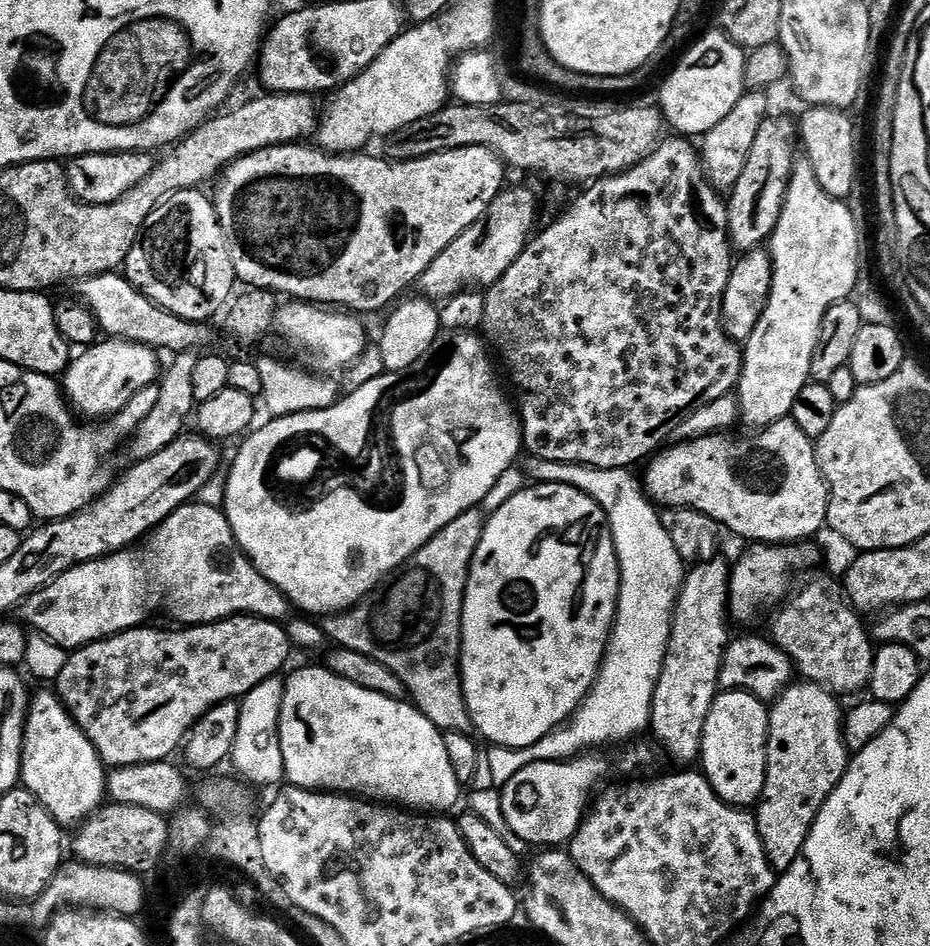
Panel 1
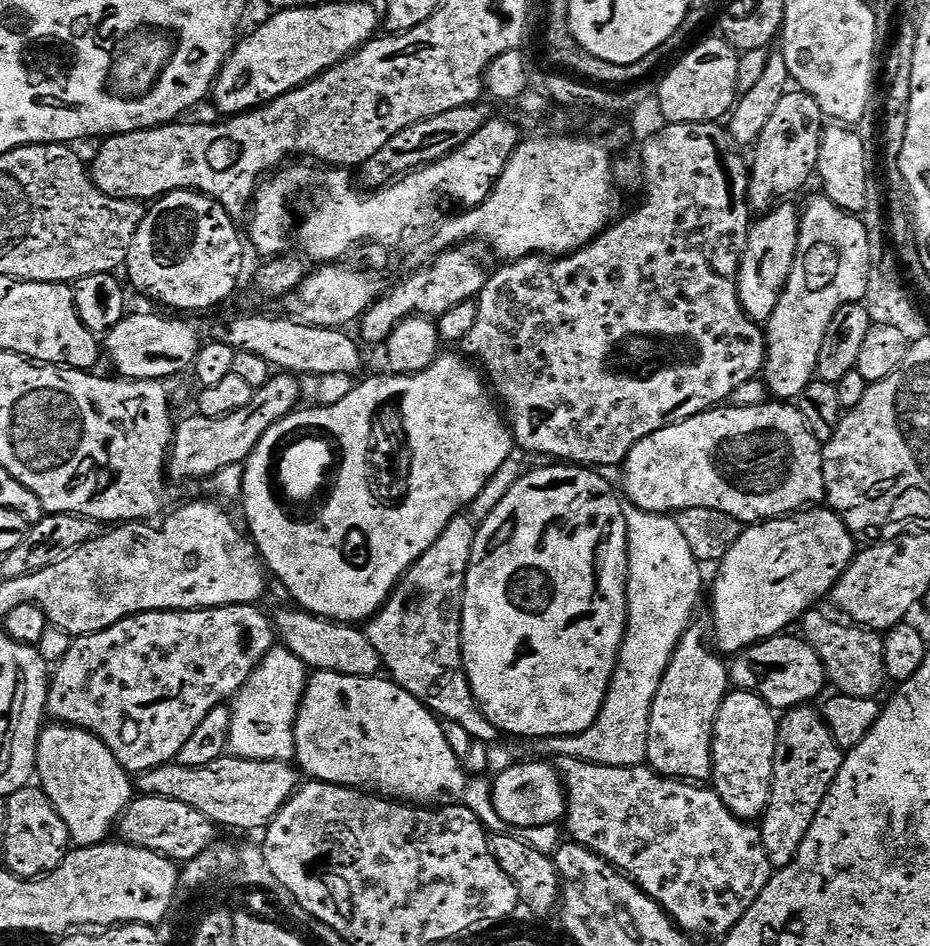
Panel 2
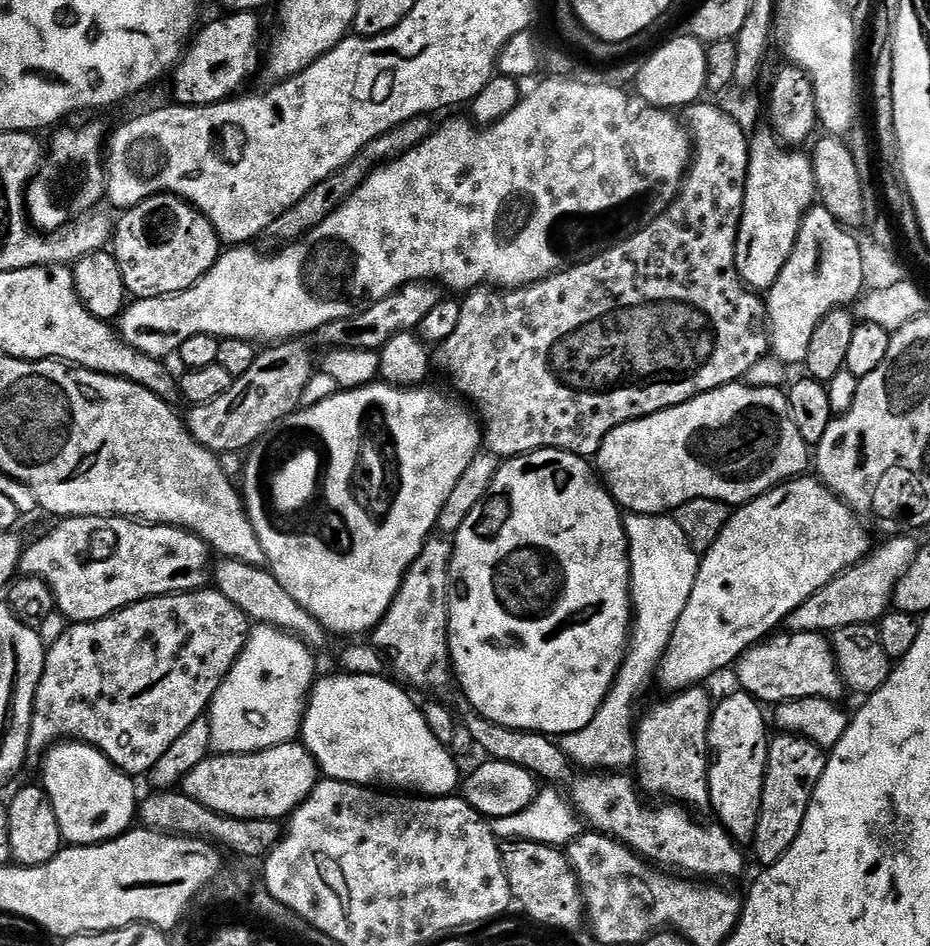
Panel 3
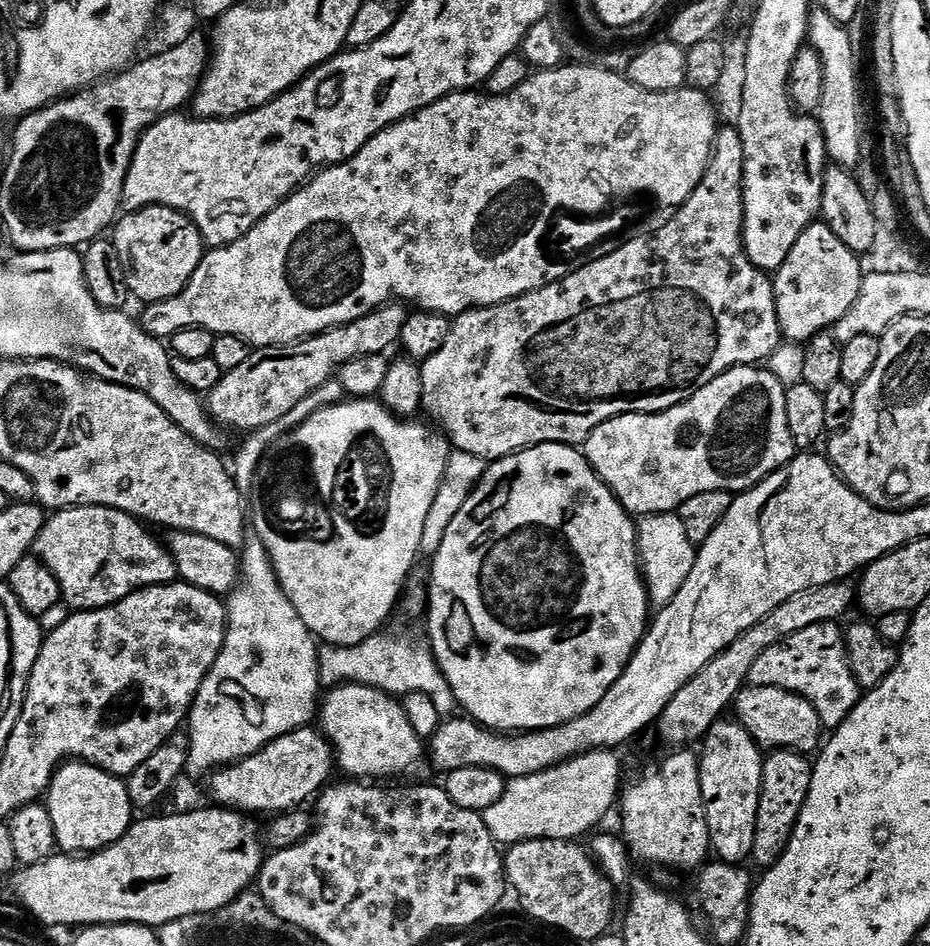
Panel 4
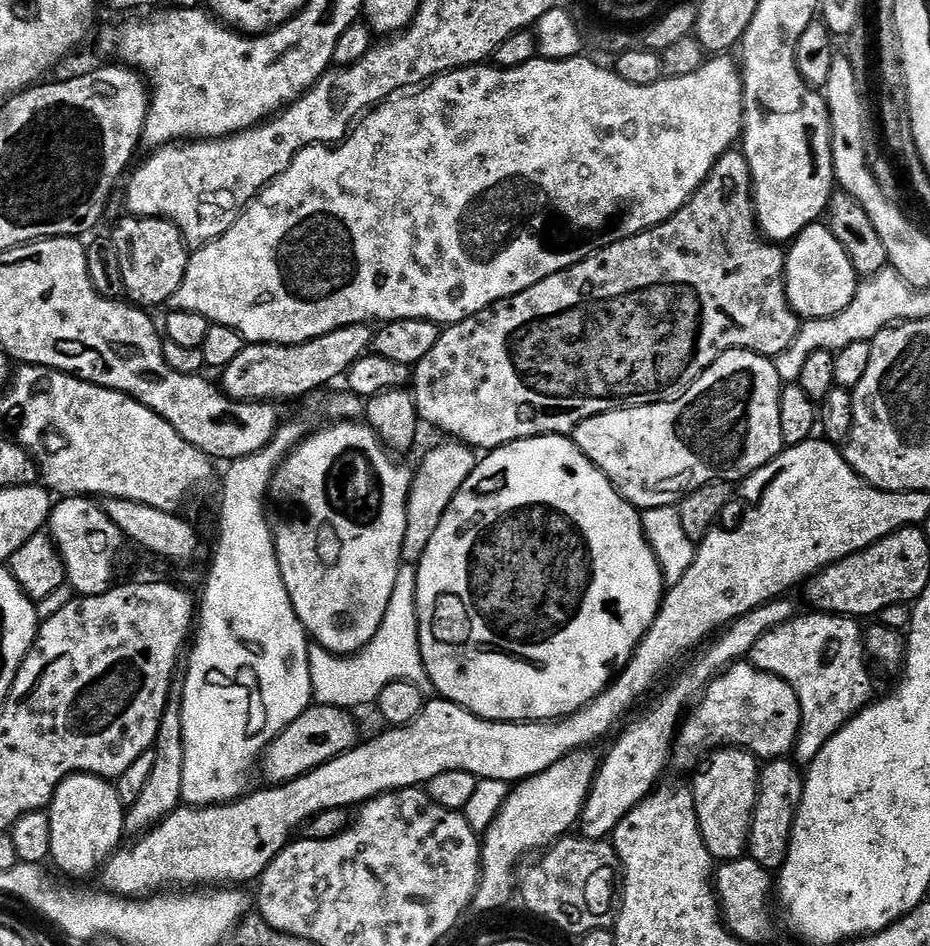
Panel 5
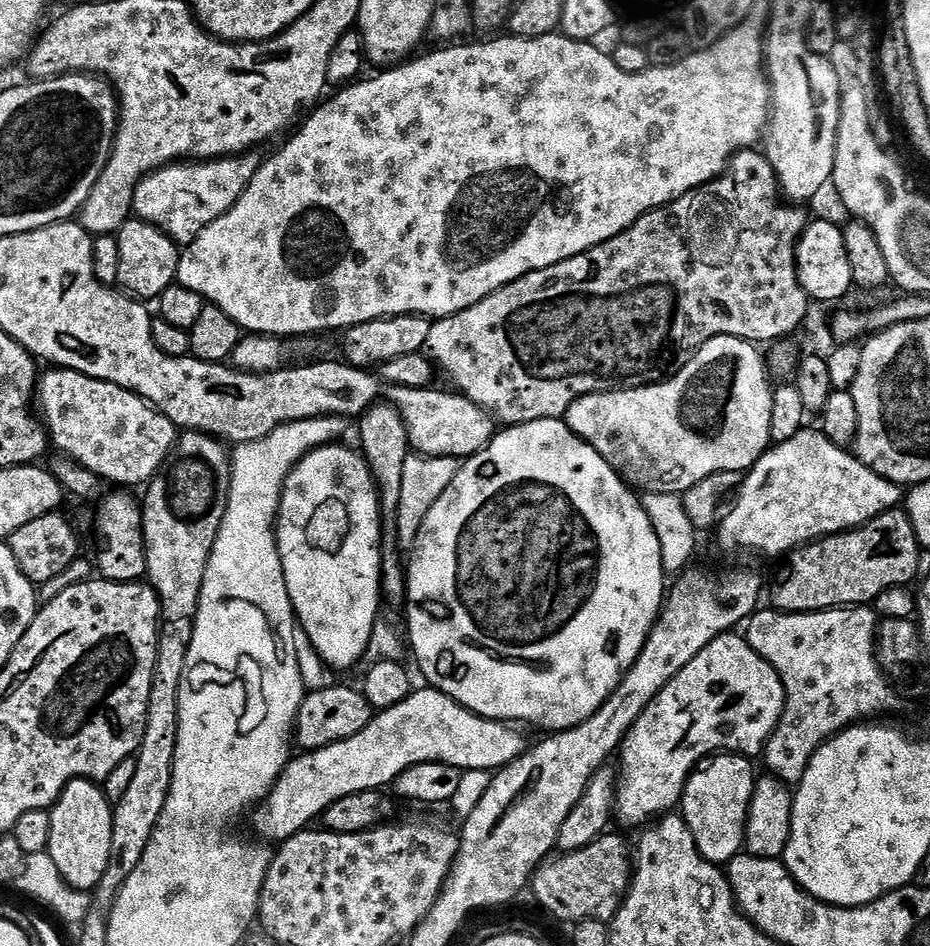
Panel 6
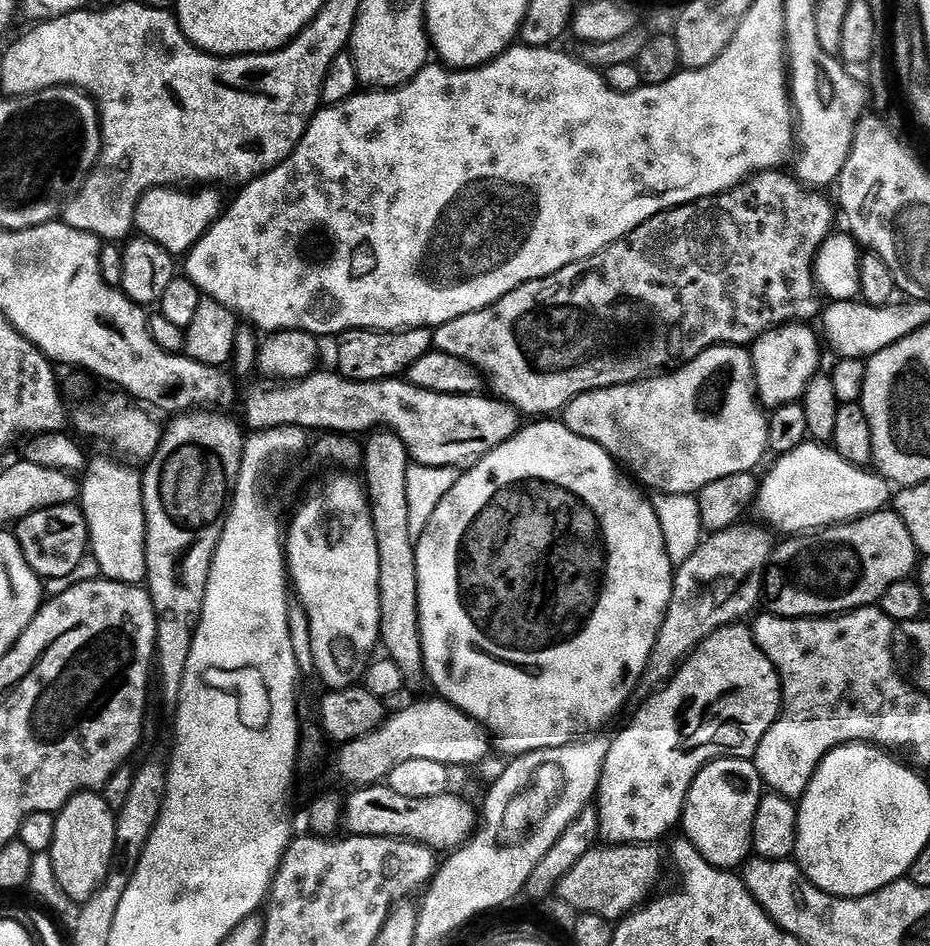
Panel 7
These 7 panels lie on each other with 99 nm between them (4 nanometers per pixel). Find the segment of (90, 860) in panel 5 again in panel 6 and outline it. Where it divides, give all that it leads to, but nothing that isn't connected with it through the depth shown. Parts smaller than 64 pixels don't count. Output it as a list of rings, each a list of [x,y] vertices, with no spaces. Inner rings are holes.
[[[72,780],[50,809],[52,817],[47,852],[65,882],[78,891],[91,893],[102,882],[102,874],[106,874],[106,862],[110,862],[113,807],[99,783]]]

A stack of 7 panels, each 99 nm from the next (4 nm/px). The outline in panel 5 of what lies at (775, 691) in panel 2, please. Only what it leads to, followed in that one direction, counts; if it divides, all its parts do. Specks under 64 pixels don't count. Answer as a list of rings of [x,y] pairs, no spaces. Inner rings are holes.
[[[819,610],[811,614],[813,616],[798,614],[794,619],[787,620],[774,630],[762,634],[762,638],[754,642],[750,653],[750,663],[755,668],[763,668],[771,676],[782,678],[794,690],[794,694],[798,694],[800,733],[796,739],[794,760],[800,766],[811,764],[812,759],[822,750],[822,746],[826,746],[828,739],[853,716],[867,708],[873,699],[872,680],[868,677],[869,665],[865,660],[864,634],[861,625],[856,625],[859,623],[851,616],[838,616]]]

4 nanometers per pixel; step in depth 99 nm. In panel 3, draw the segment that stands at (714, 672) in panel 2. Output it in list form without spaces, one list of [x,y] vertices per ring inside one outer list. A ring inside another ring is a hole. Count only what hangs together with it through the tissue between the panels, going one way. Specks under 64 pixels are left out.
[[[697,686],[669,695],[664,698],[668,700],[654,705],[641,720],[639,717],[634,728],[635,779],[649,797],[664,796],[660,798],[668,802],[688,802],[684,800],[707,797],[710,759],[708,721],[712,719],[714,700],[711,700],[704,690],[703,687]]]

